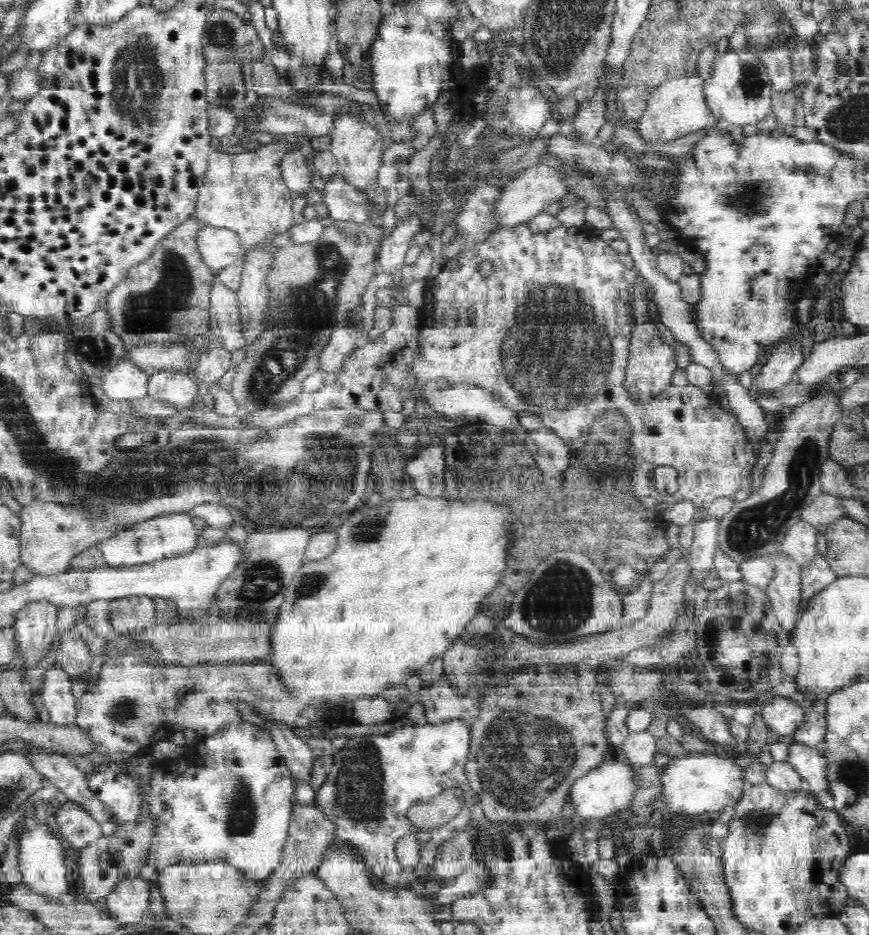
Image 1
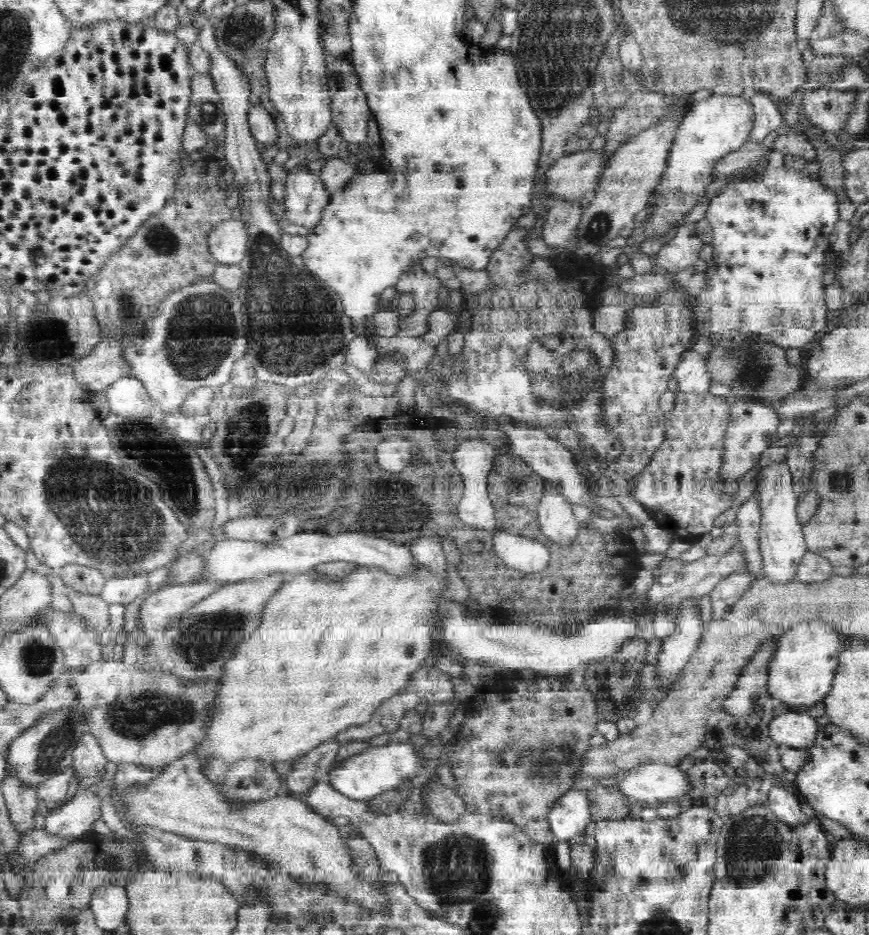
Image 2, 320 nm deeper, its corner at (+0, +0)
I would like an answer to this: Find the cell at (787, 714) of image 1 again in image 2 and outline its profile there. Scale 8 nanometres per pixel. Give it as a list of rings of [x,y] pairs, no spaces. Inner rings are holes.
[[[787,711],[769,720],[772,740],[784,748],[808,748],[815,740],[818,724],[805,711]]]

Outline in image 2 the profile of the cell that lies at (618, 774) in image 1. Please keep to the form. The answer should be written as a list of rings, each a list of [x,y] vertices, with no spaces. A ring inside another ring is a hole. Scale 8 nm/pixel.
[[[570,788],[556,802],[548,817],[552,832],[557,838],[577,840],[584,834],[586,826],[595,821],[592,816],[589,790]]]

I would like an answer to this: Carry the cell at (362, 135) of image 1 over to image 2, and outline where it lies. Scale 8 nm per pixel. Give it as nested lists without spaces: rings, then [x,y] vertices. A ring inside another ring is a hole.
[[[355,74],[340,77],[339,84],[339,89],[331,98],[330,125],[340,133],[343,144],[352,142],[364,148],[370,140],[367,124],[372,115],[367,95]]]

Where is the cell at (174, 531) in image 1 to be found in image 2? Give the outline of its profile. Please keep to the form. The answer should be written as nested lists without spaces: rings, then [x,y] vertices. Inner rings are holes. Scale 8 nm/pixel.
[[[150,572],[133,573],[125,576],[109,577],[105,580],[101,597],[108,604],[127,605],[148,588]]]

